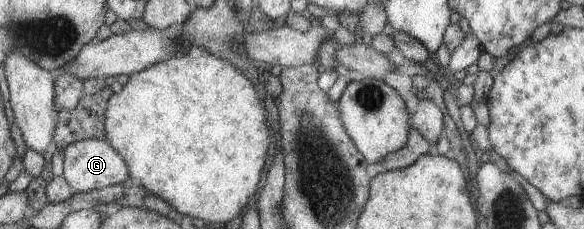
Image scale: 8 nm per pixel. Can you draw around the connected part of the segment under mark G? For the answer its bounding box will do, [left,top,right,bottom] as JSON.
[63,139,129,192]

